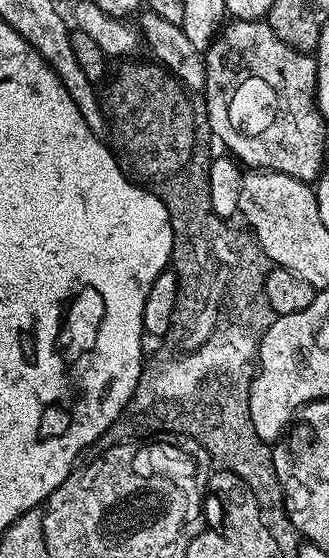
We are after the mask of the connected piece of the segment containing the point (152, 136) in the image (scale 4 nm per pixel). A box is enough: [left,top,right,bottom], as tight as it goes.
[104,60,196,198]

